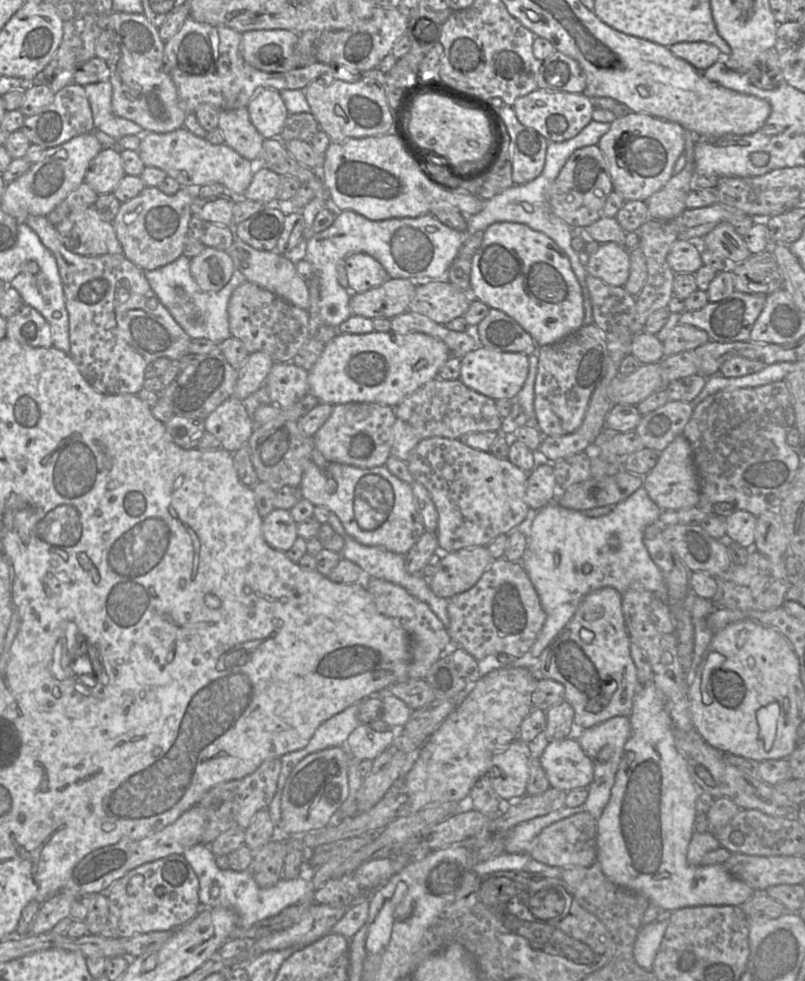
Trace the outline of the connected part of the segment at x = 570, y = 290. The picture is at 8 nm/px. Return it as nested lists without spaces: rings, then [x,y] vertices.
[[[512,222],[493,223],[483,233],[482,243],[471,259],[470,295],[473,296],[473,299],[480,300],[490,308],[501,310],[512,317],[533,337],[538,346],[557,343],[584,325],[584,306],[581,286],[571,268],[567,255],[551,238],[542,232],[531,229],[525,224]]]

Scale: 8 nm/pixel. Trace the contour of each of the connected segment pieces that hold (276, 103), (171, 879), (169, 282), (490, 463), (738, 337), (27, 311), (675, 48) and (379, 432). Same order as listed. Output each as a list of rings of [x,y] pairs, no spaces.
[[[260,89],[246,108],[253,125],[264,139],[279,138],[289,113],[278,90]]]
[[[183,854],[145,863],[117,880],[106,892],[109,925],[117,938],[130,939],[150,932],[175,931],[199,912],[199,880]]]
[[[181,255],[160,268],[145,271],[145,277],[160,302],[174,320],[192,339],[209,339],[217,344],[231,337],[228,321],[228,302],[236,287],[244,283],[245,276],[235,268],[229,282],[217,292],[202,291],[190,272],[190,258]]]
[[[422,439],[407,459],[413,478],[430,493],[438,512],[438,546],[446,552],[487,546],[497,536],[520,527],[527,518],[525,502],[528,474],[512,464],[463,444],[460,439]]]
[[[734,291],[727,298],[713,303],[709,302],[700,310],[682,312],[679,322],[704,330],[711,341],[720,343],[749,341],[751,330],[765,306],[767,296]]]
[[[26,304],[7,318],[6,338],[35,348],[52,346],[49,323],[36,309]]]
[[[679,42],[669,48],[675,56],[685,59],[701,72],[723,58],[719,48],[708,42]]]
[[[364,402],[335,405],[329,419],[313,436],[315,449],[331,463],[358,468],[383,466],[391,456],[396,419],[394,407],[387,405]]]

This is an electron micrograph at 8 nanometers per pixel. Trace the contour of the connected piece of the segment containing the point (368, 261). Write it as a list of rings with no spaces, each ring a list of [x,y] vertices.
[[[355,253],[344,259],[348,277],[348,290],[363,293],[383,284],[388,278],[384,267],[366,253]]]

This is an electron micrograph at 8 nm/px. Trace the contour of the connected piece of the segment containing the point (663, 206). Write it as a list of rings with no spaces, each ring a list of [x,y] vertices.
[[[695,154],[693,162],[686,162],[683,170],[673,174],[670,180],[660,190],[647,200],[649,218],[658,220],[673,220],[685,209],[685,200],[693,189],[695,175]]]

